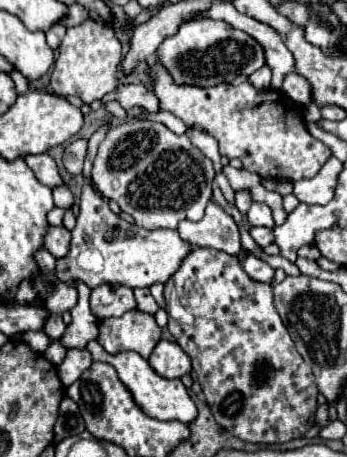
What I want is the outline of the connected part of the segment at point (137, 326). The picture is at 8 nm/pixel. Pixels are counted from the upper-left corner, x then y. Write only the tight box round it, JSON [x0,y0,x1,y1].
[97,311,161,359]

